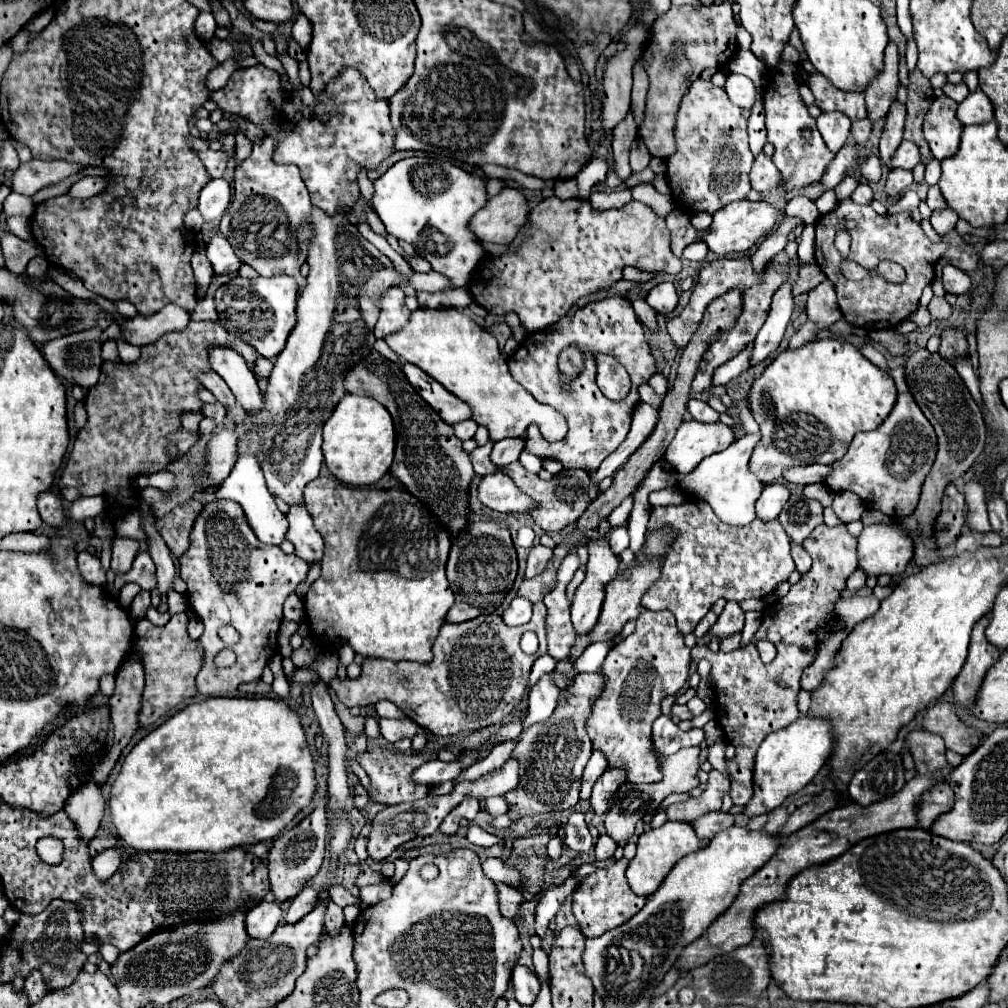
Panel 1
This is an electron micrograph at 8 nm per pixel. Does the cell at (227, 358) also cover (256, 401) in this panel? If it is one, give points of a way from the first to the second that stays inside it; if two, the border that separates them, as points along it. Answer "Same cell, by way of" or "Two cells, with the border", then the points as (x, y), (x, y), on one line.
Same cell, by way of (242, 379)

